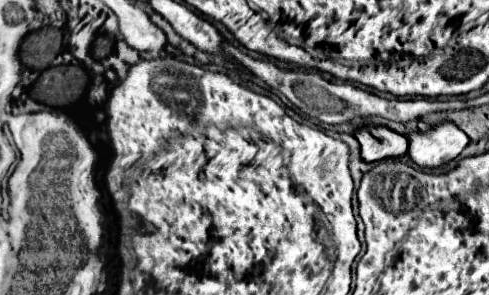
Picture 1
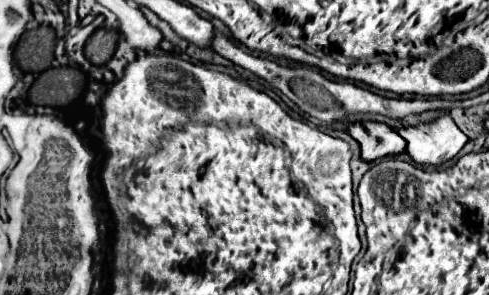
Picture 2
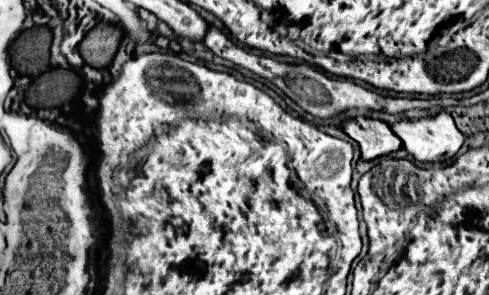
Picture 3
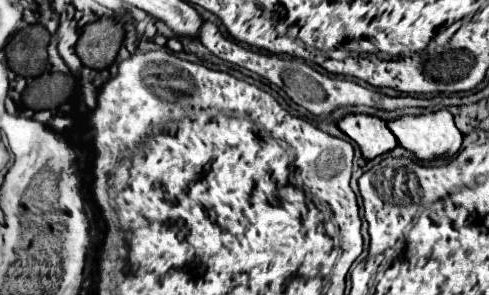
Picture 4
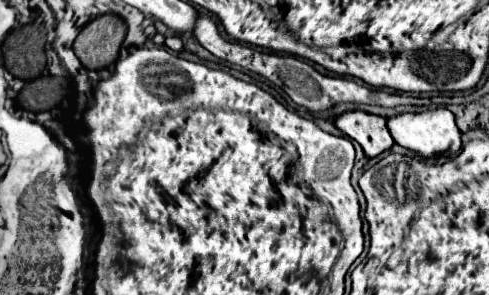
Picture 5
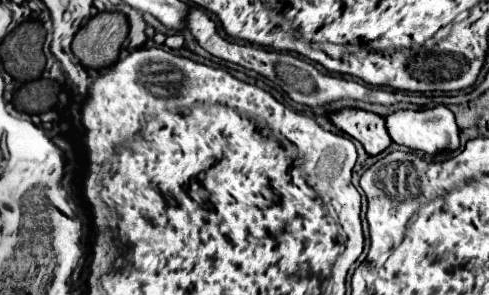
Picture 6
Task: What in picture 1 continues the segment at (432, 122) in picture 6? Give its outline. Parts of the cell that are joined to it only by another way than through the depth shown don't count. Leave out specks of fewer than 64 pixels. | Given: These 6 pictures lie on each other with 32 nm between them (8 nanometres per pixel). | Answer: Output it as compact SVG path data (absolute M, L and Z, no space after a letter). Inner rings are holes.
M440 122L436 126L424 126L416 132L404 134L408 138L408 156L422 168L438 168L454 160L470 138L452 122Z

